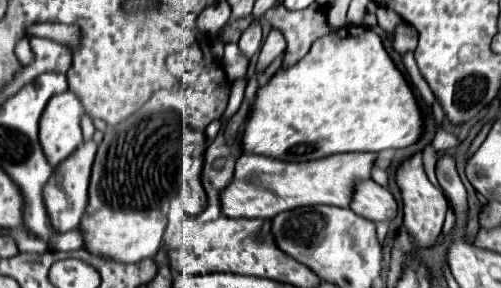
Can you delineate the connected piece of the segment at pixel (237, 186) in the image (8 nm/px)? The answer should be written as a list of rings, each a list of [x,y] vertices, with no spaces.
[[[345,152],[345,154],[333,154],[309,162],[283,162],[269,156],[241,154],[237,158],[235,176],[231,184],[221,192],[221,212],[231,218],[273,218],[279,212],[301,208],[301,206],[313,206],[313,204],[331,204],[331,206],[349,208],[357,182],[371,180],[371,168],[377,162],[377,158],[379,158],[377,152]]]

